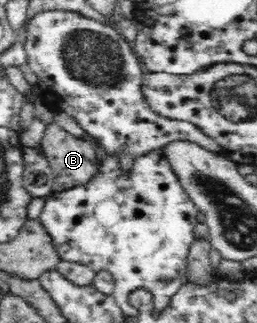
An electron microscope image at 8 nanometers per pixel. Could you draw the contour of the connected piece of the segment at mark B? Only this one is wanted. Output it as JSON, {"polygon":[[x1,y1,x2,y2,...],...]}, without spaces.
{"polygon":[[53,125,46,127,40,146,55,174,54,191,74,188,92,180,95,154,89,141]]}

